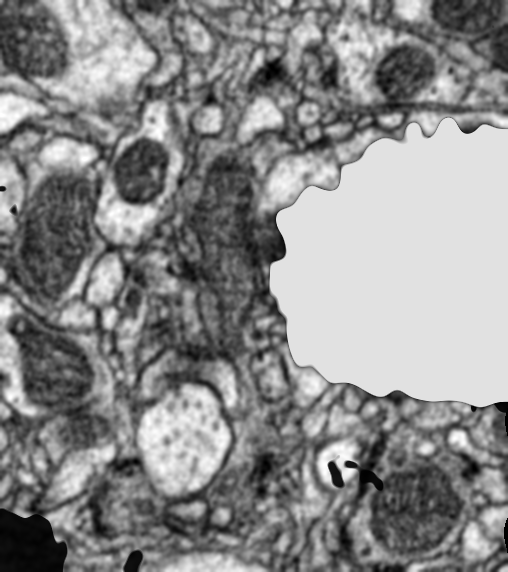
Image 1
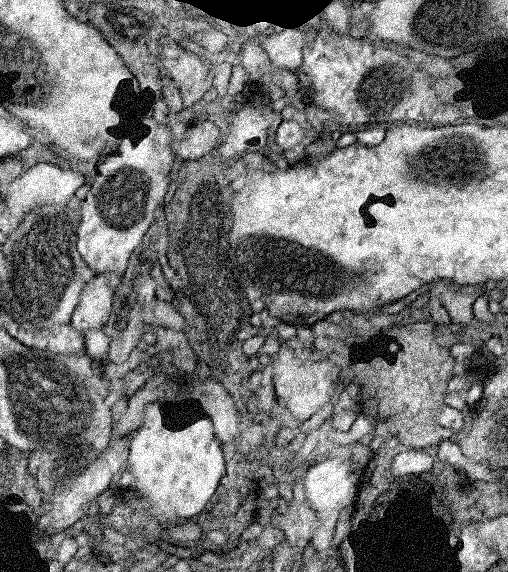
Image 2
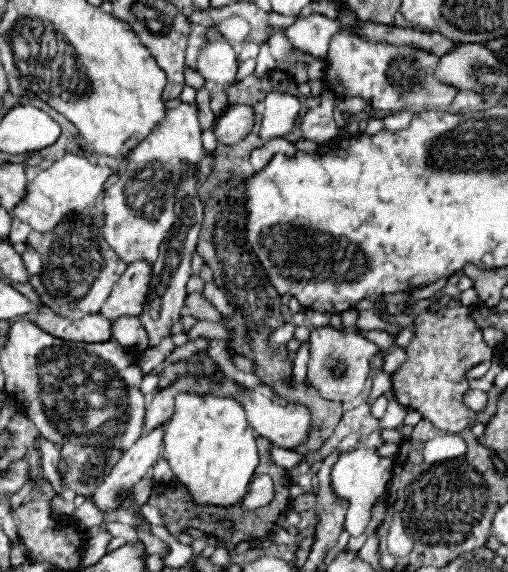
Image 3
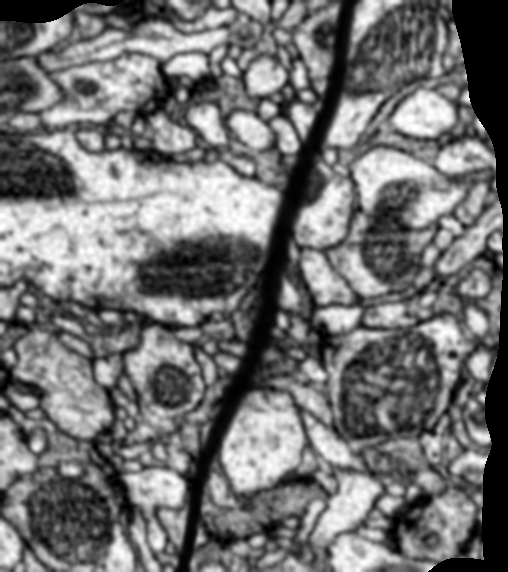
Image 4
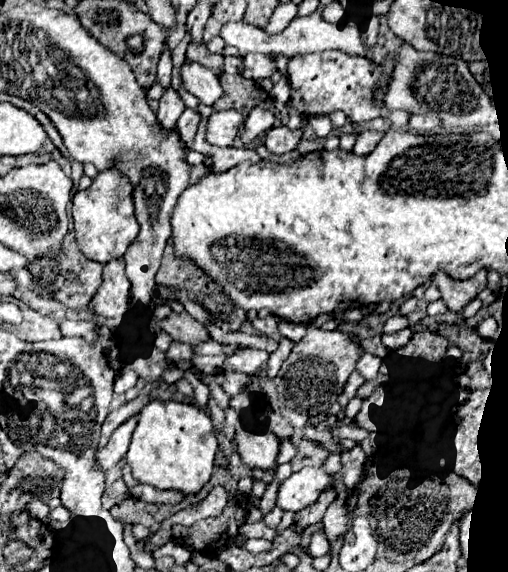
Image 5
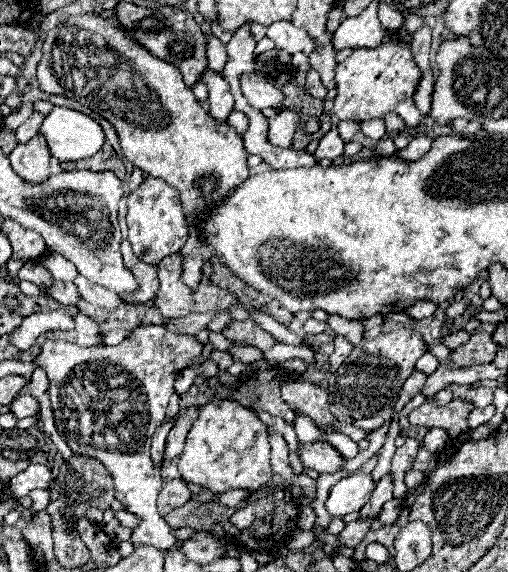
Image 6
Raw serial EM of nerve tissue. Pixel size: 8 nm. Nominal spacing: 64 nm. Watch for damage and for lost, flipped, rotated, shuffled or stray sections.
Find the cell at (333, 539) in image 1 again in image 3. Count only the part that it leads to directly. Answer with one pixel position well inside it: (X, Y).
(361, 476)

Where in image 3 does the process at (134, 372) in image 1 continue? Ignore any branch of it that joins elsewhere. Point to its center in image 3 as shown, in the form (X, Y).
(167, 289)

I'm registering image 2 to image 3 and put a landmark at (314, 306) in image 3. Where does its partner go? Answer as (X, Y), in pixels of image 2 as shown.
(284, 318)

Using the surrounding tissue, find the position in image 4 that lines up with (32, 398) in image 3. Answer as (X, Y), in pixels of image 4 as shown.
(445, 386)

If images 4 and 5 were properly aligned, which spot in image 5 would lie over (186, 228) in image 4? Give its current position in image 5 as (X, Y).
(282, 227)

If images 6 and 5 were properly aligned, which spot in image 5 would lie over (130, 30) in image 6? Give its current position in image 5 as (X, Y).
(79, 25)

